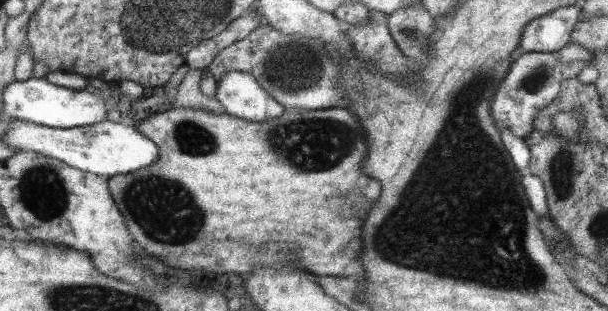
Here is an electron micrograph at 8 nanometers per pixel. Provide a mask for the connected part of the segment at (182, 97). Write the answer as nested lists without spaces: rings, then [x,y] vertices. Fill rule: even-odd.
[[[189,69],[189,72],[185,74],[183,82],[176,91],[175,101],[179,102],[181,108],[189,109],[199,106],[203,106],[204,109],[214,112],[215,114],[221,114],[225,112],[225,109],[219,101],[216,99],[210,99],[201,93],[199,84],[201,83],[201,70]]]

